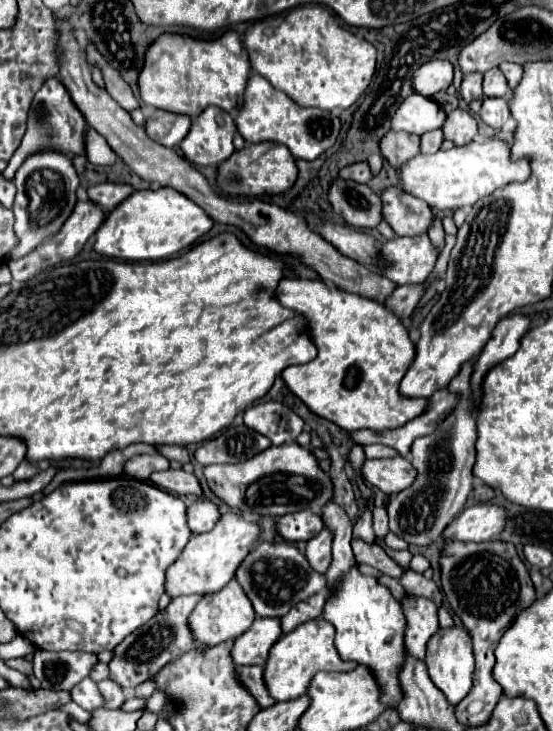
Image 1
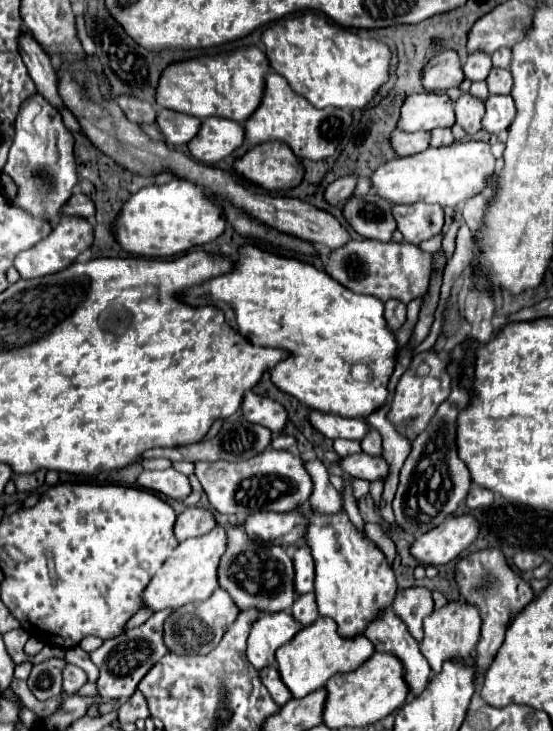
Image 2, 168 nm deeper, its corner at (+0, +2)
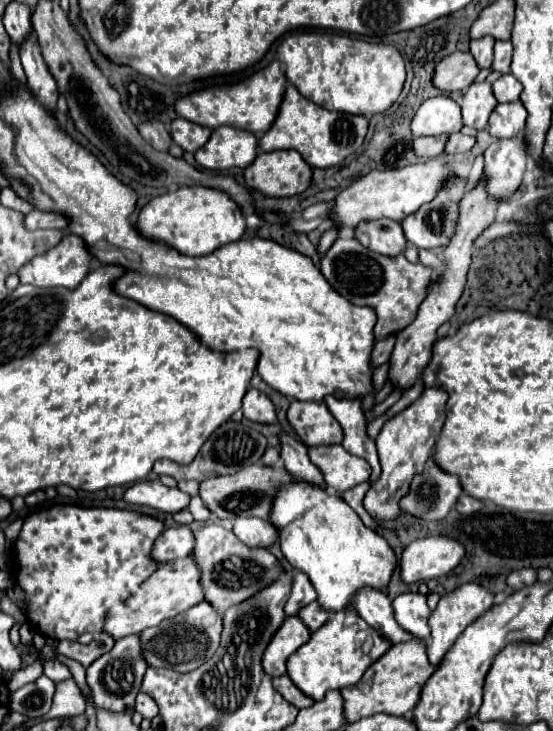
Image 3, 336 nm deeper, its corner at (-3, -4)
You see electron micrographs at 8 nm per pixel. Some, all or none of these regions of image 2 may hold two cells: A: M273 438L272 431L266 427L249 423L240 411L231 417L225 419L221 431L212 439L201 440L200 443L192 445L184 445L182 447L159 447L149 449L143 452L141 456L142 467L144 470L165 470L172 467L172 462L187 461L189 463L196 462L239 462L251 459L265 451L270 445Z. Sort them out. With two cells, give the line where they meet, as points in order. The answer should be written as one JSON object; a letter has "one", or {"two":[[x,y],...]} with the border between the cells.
{"A":{"two":[[142,460],[145,458],[163,457],[171,462]]}}

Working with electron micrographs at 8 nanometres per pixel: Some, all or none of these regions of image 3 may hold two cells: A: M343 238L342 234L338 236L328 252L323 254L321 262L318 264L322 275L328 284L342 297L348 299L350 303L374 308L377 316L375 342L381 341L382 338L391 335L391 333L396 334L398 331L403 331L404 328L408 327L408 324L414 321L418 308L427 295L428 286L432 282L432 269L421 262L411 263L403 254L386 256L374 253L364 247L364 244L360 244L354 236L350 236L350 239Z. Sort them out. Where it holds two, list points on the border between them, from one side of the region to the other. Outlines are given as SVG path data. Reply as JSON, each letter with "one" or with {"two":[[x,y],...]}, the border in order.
{"A":"one"}

